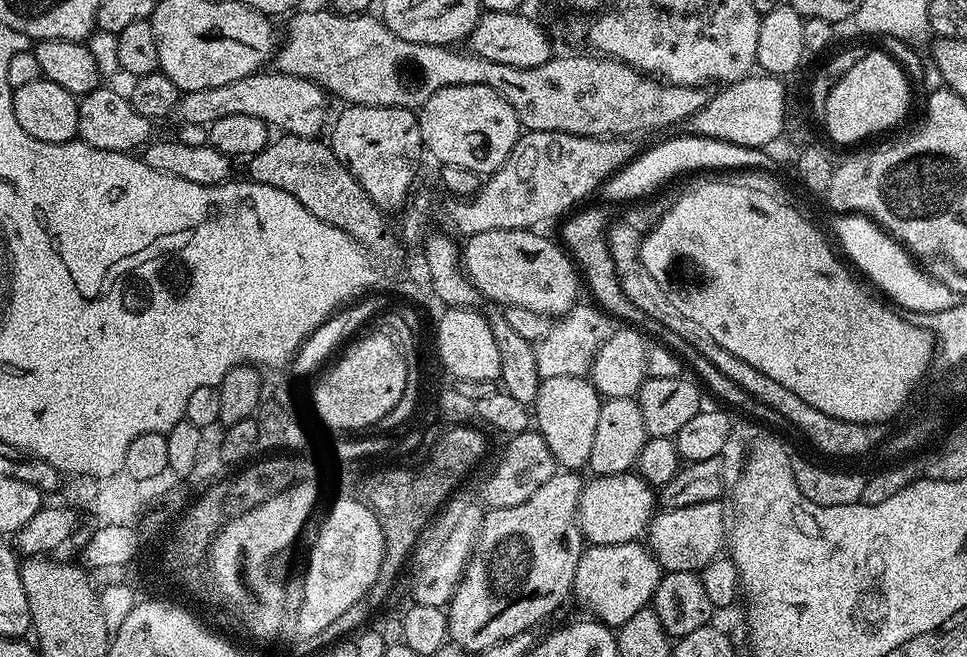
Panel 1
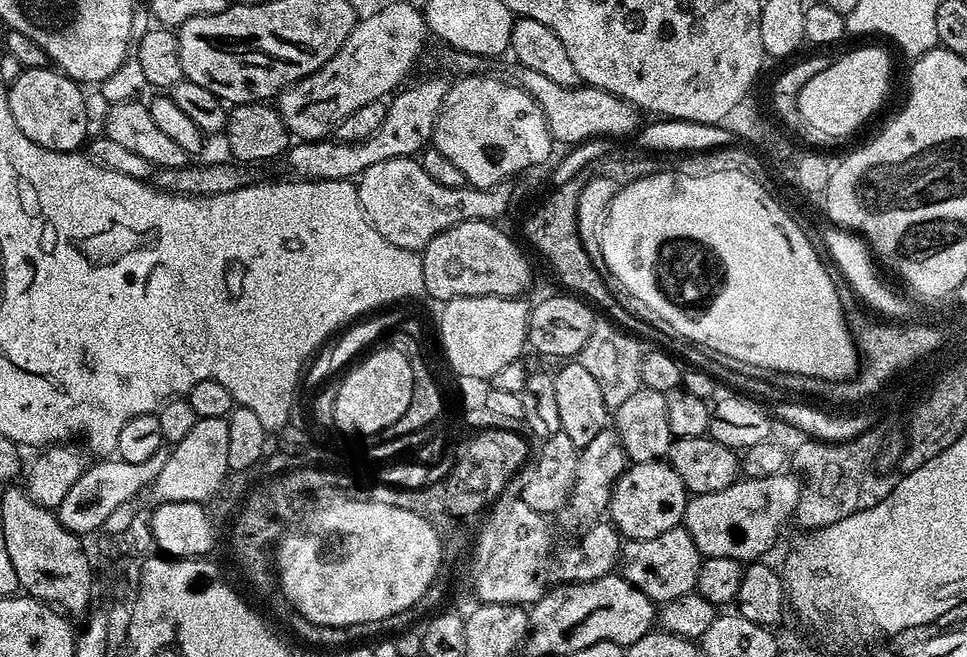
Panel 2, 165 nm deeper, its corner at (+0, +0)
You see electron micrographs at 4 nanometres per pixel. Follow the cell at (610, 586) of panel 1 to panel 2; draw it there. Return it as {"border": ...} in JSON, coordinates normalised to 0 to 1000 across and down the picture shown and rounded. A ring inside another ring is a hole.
{"border":[[[704,801],[689,807],[689,813],[680,813],[680,819],[645,822],[639,865],[645,881],[664,898],[668,910],[685,921],[719,896],[725,857],[726,848],[722,831],[718,831],[718,819],[714,819],[711,808]]]}

